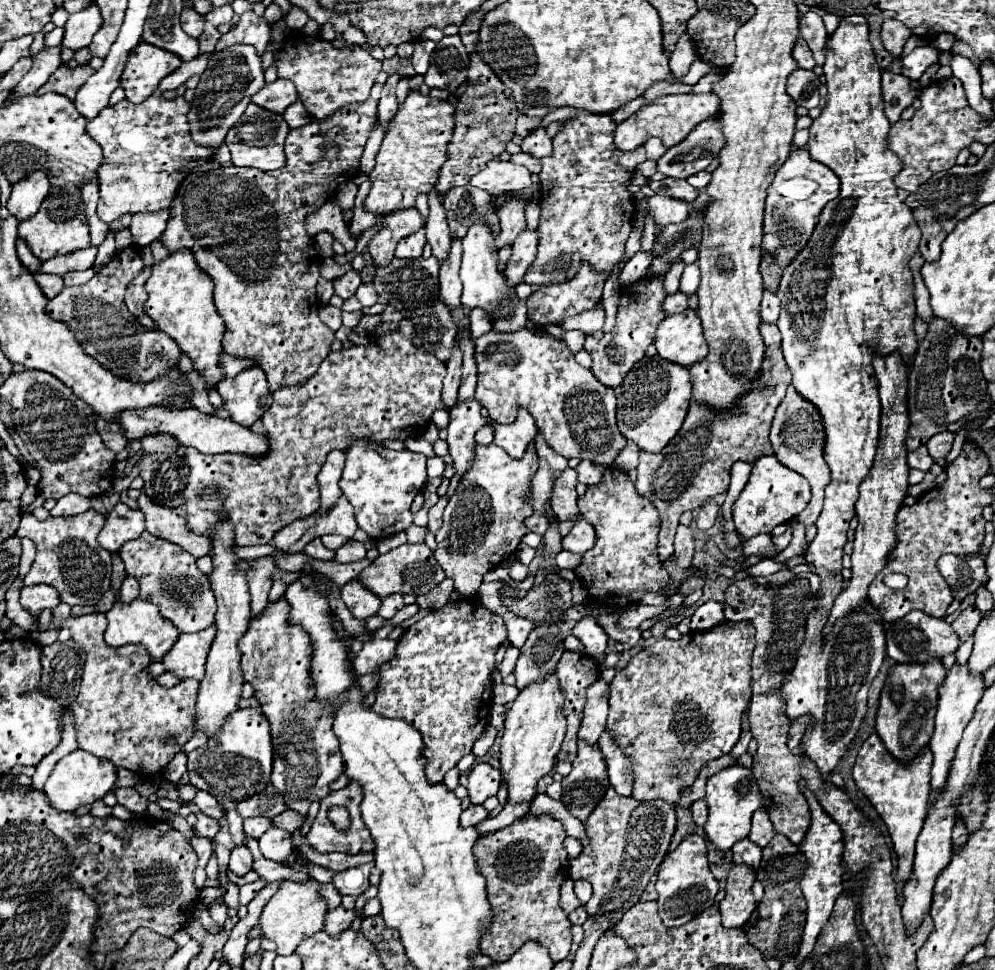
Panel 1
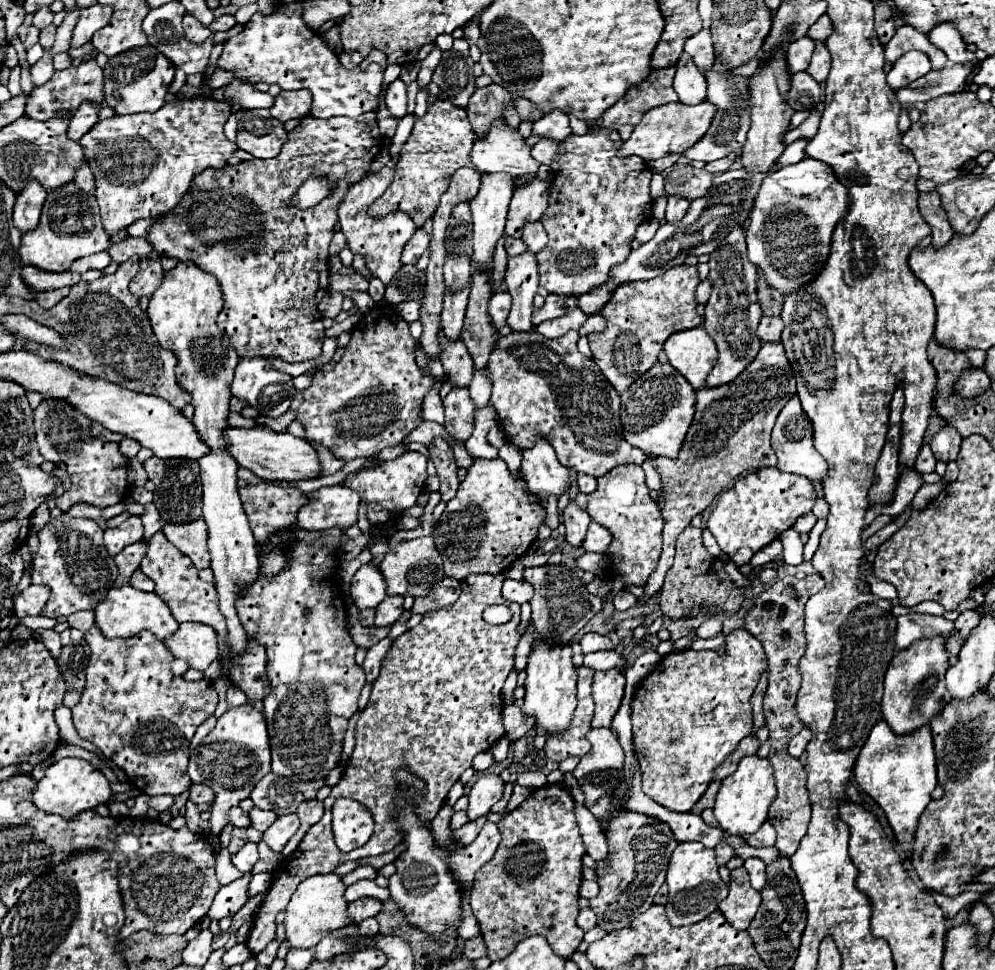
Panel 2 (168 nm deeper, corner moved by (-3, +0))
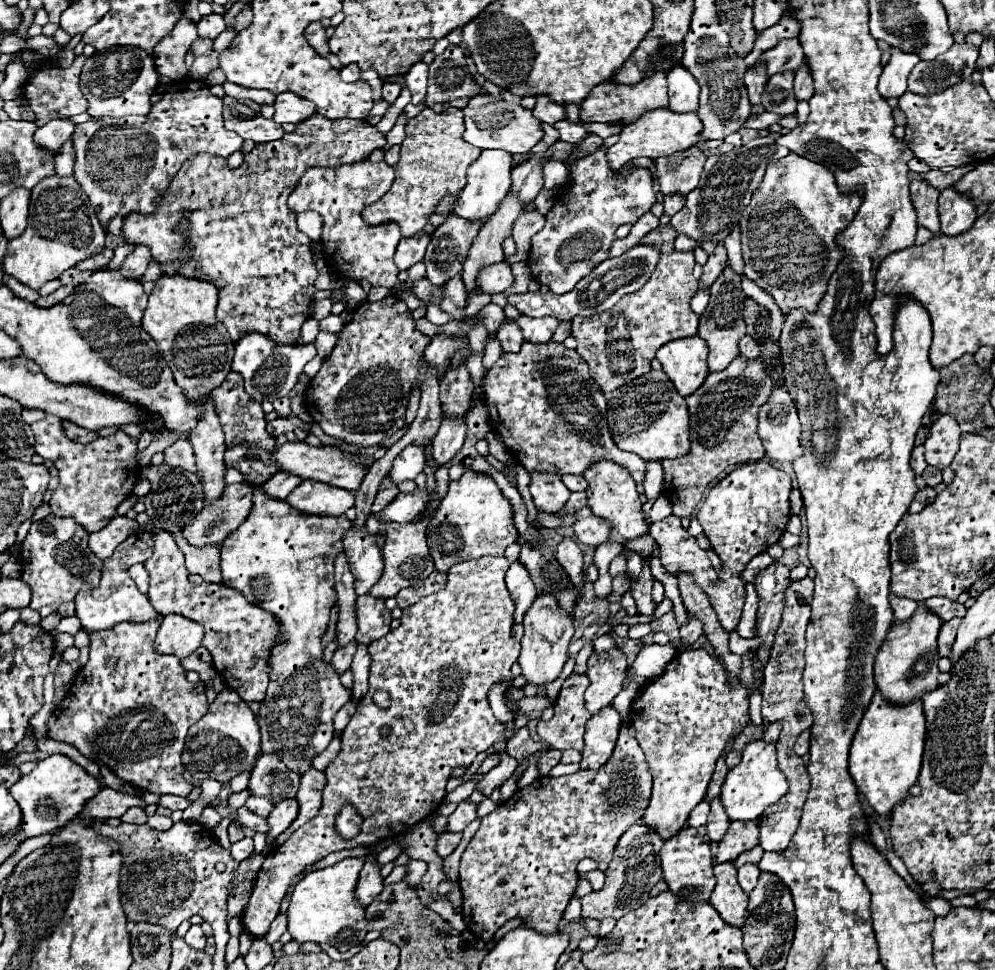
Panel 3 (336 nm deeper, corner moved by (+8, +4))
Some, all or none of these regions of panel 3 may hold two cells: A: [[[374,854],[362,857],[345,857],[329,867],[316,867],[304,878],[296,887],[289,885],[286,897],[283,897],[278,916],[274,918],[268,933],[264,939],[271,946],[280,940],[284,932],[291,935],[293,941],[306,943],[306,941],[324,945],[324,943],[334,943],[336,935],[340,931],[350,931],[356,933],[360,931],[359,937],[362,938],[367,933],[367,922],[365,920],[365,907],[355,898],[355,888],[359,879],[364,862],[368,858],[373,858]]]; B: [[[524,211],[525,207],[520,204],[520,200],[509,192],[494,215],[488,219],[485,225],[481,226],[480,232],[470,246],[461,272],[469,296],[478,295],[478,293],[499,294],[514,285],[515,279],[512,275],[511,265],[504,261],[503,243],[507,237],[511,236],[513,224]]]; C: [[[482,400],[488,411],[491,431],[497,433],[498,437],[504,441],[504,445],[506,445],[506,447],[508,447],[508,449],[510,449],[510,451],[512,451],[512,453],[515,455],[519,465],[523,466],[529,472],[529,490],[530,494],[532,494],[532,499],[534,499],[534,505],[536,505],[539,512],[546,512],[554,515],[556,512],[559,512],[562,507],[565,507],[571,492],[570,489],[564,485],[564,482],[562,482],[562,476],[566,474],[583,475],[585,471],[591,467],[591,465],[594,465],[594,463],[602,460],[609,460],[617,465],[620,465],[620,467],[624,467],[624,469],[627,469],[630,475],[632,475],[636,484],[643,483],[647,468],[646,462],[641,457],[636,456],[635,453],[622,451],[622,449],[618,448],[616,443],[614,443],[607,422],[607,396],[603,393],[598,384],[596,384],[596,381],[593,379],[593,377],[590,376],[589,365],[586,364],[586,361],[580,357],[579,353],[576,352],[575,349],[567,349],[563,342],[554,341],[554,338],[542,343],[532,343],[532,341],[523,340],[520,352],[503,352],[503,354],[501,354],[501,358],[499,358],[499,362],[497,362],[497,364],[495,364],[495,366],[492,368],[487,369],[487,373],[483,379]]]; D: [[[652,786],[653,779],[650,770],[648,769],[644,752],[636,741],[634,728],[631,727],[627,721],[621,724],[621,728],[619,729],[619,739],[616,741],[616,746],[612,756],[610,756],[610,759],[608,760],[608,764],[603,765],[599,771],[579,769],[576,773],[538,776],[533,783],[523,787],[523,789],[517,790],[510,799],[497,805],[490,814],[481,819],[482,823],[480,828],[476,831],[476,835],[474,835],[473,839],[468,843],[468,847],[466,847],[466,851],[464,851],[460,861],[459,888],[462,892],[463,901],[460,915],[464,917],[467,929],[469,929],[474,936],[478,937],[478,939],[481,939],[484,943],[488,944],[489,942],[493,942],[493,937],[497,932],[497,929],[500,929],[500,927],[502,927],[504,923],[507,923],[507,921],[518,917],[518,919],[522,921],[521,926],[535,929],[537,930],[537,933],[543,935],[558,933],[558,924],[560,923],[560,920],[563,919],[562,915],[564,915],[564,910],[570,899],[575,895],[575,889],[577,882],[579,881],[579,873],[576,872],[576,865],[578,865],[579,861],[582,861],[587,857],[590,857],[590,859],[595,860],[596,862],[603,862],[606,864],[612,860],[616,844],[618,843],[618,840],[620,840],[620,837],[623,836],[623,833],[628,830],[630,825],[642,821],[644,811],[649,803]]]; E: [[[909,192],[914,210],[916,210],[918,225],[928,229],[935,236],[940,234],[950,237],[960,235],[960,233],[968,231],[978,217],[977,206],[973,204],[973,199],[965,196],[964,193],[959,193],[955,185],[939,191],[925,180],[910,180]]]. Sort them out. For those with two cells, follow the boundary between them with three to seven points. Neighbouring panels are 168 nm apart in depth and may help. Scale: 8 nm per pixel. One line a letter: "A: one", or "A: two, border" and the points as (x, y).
A: two, border (294, 887), (290, 891), (285, 911), (287, 931)
B: two, border (503, 261), (500, 260), (488, 264), (477, 275), (476, 283), (483, 292)
C: two, border (529, 472), (554, 470), (561, 476)
D: one
E: two, border (940, 191), (938, 194), (938, 218), (941, 233)

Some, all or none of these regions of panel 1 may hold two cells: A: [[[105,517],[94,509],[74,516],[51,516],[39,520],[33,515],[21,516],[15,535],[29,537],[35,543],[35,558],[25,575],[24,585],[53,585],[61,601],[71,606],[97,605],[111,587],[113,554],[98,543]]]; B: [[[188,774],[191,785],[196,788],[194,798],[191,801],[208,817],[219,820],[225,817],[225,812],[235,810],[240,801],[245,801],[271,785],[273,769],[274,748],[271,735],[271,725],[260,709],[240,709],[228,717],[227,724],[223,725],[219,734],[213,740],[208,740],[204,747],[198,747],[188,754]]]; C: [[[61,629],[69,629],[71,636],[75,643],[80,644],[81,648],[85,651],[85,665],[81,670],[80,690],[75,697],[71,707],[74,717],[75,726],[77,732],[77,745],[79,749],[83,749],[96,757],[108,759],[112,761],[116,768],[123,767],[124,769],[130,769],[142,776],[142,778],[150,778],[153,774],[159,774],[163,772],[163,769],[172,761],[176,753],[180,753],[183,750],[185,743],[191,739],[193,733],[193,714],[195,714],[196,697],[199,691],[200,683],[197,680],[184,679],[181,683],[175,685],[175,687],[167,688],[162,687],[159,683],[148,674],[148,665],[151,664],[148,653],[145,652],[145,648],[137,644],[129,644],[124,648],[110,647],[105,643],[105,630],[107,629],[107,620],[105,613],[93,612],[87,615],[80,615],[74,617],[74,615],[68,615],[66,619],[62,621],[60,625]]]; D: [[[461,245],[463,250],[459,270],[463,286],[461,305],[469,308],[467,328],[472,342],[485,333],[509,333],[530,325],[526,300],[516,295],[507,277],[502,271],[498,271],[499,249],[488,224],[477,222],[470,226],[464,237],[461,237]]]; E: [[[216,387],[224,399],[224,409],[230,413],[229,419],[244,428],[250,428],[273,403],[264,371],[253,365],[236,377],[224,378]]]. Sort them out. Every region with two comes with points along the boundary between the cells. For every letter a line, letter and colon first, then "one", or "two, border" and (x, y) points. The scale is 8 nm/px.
A: one
B: two, border (196, 788), (199, 787), (209, 792), (225, 811)
C: one
D: two, border (469, 310), (474, 307), (480, 308), (490, 320), (491, 331)
E: one

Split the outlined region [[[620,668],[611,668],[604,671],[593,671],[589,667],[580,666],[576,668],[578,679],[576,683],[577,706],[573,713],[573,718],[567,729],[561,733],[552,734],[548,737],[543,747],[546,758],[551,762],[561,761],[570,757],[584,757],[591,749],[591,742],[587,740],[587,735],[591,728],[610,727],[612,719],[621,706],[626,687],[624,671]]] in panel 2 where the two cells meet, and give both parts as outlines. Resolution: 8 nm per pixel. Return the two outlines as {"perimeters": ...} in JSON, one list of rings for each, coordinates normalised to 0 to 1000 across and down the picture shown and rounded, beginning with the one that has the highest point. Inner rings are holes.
{"perimeters":[[[[583,687],[579,689],[579,693],[581,695],[580,728],[574,745],[566,755],[551,760],[545,772],[554,786],[563,787],[573,780],[587,780],[595,770],[594,765],[590,763],[590,758],[595,751],[594,744],[597,738],[595,706],[598,692],[592,688]]],[[[614,689],[607,692],[599,692],[595,706],[597,723],[597,738],[594,744],[595,751],[613,749],[615,741],[624,728],[629,708],[627,692],[623,689]]]]}

